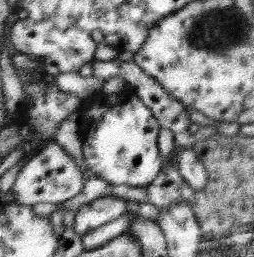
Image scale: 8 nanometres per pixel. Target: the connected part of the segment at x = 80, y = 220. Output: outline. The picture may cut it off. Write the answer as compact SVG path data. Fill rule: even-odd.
M106 196L82 205L76 211L76 234L82 235L127 215L127 200Z

